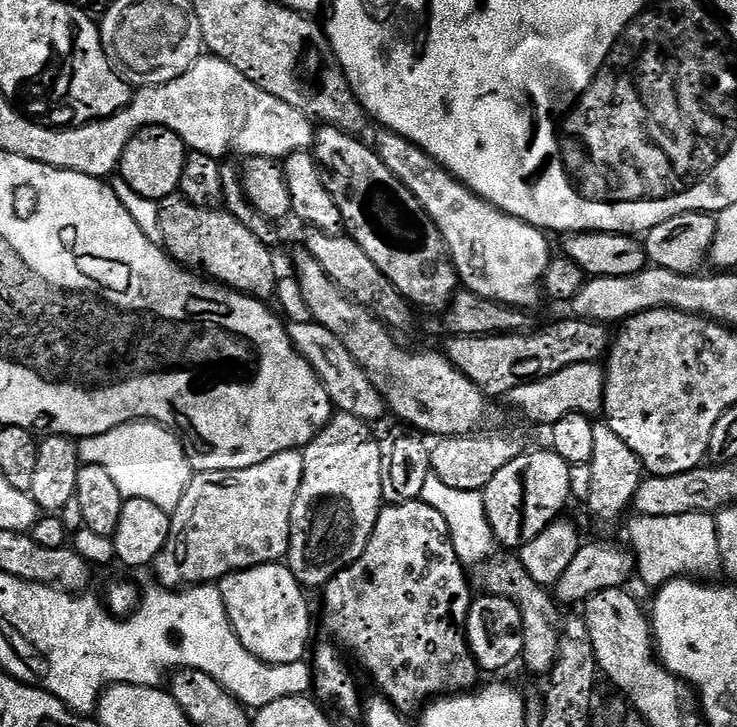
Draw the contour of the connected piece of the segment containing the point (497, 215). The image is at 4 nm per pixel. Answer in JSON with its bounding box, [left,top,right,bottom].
[374,130,550,310]

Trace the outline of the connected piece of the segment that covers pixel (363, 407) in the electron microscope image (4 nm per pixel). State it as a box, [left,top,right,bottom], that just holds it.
[287,320,386,422]

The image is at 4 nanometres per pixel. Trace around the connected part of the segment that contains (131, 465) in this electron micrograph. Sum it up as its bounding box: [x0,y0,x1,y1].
[79,420,194,514]

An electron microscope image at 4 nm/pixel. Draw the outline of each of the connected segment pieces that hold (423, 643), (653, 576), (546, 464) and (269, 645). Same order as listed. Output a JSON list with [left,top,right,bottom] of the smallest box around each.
[[322,499,482,710],[628,512,721,590],[482,450,573,550],[218,562,312,664]]

